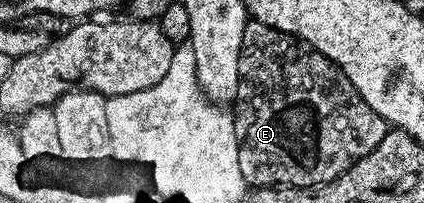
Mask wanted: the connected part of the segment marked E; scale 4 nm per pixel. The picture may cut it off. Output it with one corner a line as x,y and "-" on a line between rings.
253,18
247,19
244,26
244,38
238,63
238,91
232,104
232,115
234,129
238,135
240,170
244,174
247,185
250,186
273,186
276,184
312,186
313,184
332,182
340,173
348,170
348,166
352,166
360,158
364,158
364,154
376,150
376,146
380,146
380,142
388,131
385,118
376,114
376,110
372,110
372,106
368,106
368,102
364,102
364,98
360,98
356,86
352,86
350,79
339,70
337,64
333,64
327,56
320,54
320,50
316,50
309,42
302,40
299,36
294,36
291,32
282,32
279,28
273,28

